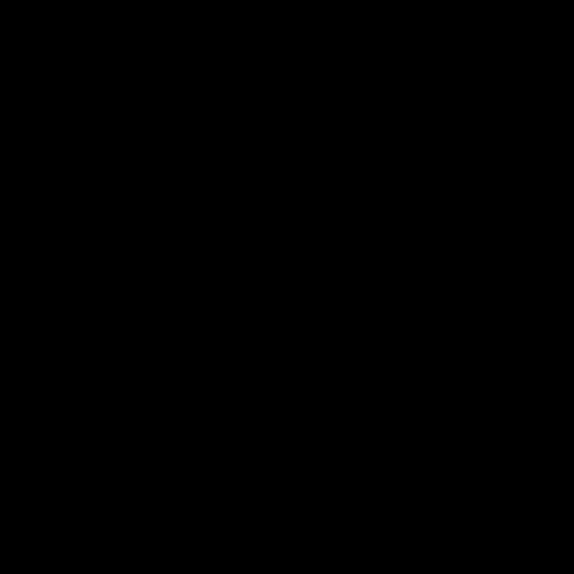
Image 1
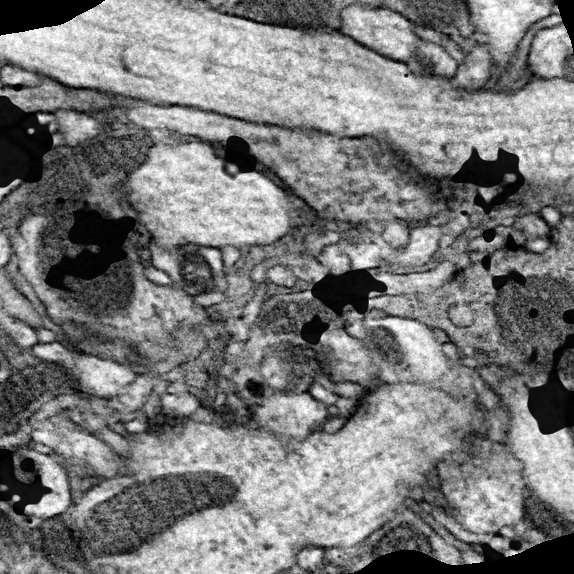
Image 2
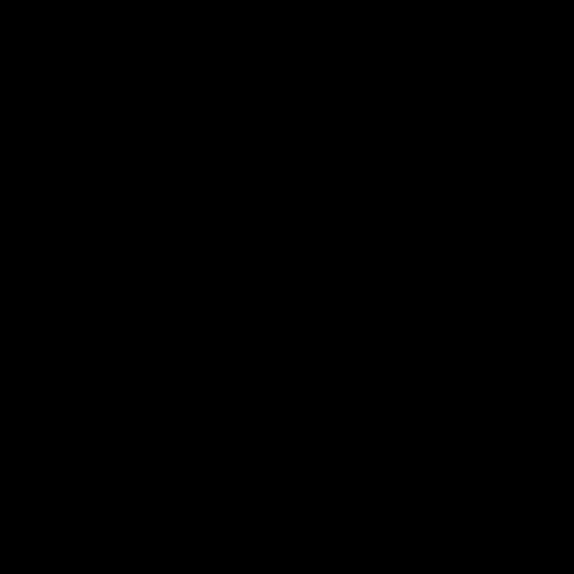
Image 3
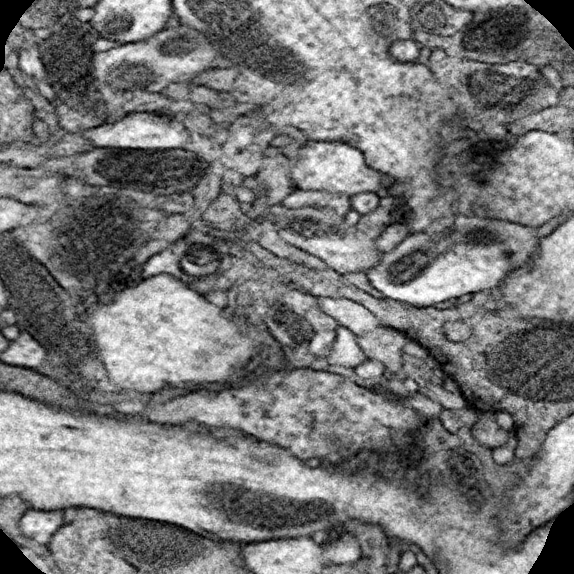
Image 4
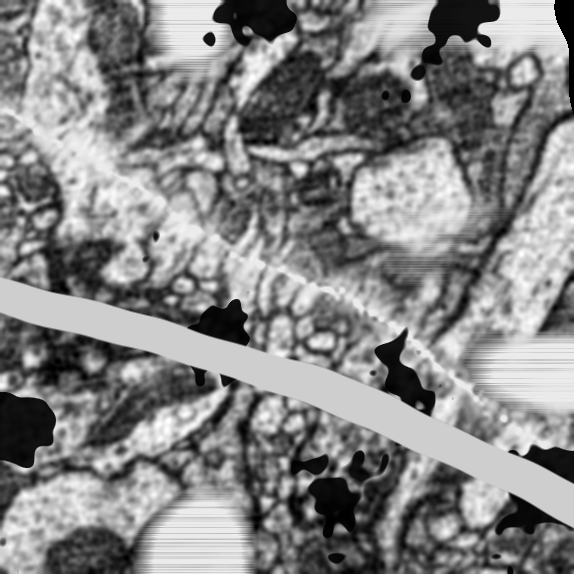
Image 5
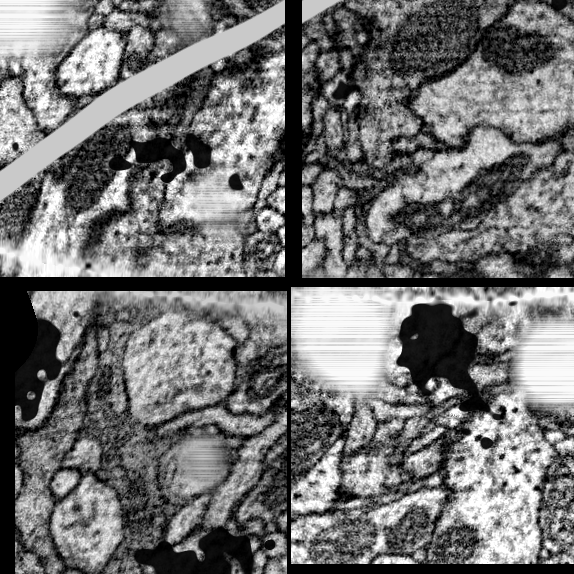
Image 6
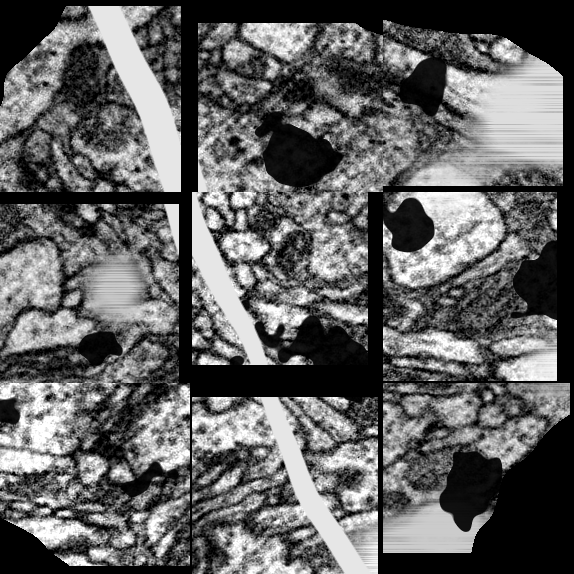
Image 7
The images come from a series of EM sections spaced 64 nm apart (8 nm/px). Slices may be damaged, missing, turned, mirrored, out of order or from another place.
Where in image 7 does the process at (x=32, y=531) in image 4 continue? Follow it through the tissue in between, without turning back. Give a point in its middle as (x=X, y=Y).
(x=509, y=47)

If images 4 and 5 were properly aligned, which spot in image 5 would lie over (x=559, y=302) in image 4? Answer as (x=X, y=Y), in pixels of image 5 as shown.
(x=124, y=515)

